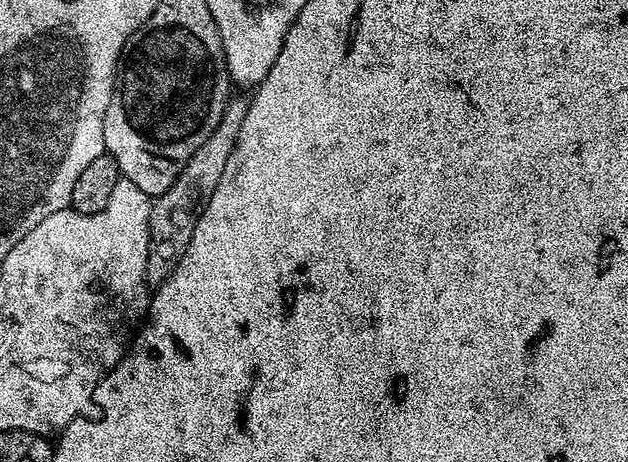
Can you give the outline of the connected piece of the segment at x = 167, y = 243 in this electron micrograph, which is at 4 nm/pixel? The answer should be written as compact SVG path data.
M232 98L227 104L217 129L213 129L213 133L209 133L205 145L201 145L201 149L197 149L197 153L193 153L193 157L189 157L189 161L181 169L177 181L173 181L173 185L169 185L169 189L165 189L165 193L154 196L149 213L149 257L145 265L148 288L160 287L169 277L169 273L173 273L173 269L177 269L177 261L181 261L181 257L189 245L189 237L193 237L193 229L197 229L197 221L201 217L209 197L213 197L213 189L217 189L217 181L221 181L221 173L225 173L225 164L229 161L229 153L233 153L237 133L241 133L241 121L245 121L247 105L246 98Z

